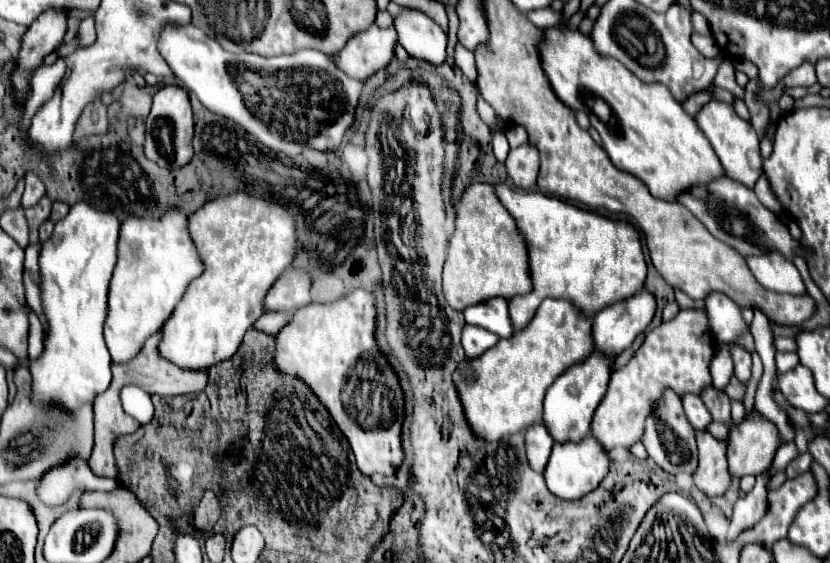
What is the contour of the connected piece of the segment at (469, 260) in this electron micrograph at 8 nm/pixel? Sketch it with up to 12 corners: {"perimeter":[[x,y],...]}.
{"perimeter":[[491,185],[465,187],[443,267],[453,309],[531,289]]}

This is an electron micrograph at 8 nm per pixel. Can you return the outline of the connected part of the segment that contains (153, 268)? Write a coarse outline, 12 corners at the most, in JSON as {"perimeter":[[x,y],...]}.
{"perimeter":[[187,215],[121,223],[105,341],[127,363],[203,271]]}

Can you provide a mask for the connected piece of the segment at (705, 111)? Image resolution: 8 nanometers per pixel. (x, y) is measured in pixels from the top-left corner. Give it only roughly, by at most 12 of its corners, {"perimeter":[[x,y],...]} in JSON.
{"perimeter":[[729,103],[695,115],[727,177],[753,187],[759,137]]}

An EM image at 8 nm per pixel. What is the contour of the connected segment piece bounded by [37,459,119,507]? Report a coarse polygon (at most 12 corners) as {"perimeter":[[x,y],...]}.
{"perimeter":[[69,459],[39,479],[39,499],[65,505],[75,491],[111,491],[89,461]]}

